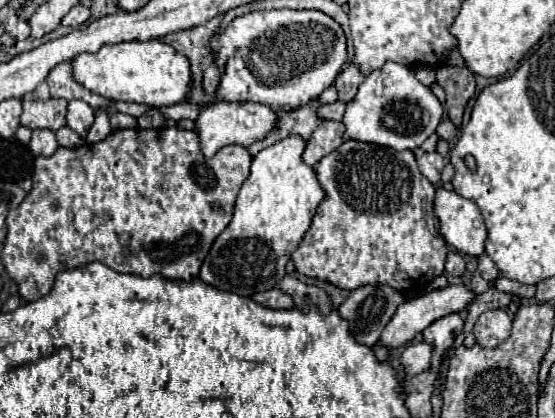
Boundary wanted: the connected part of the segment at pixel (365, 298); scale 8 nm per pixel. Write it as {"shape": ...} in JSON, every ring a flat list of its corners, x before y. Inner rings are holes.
{"shape":[[364,285,350,293,350,297,338,307,338,313,348,321,354,339,372,347,398,305,404,301,404,295,388,285]]}

